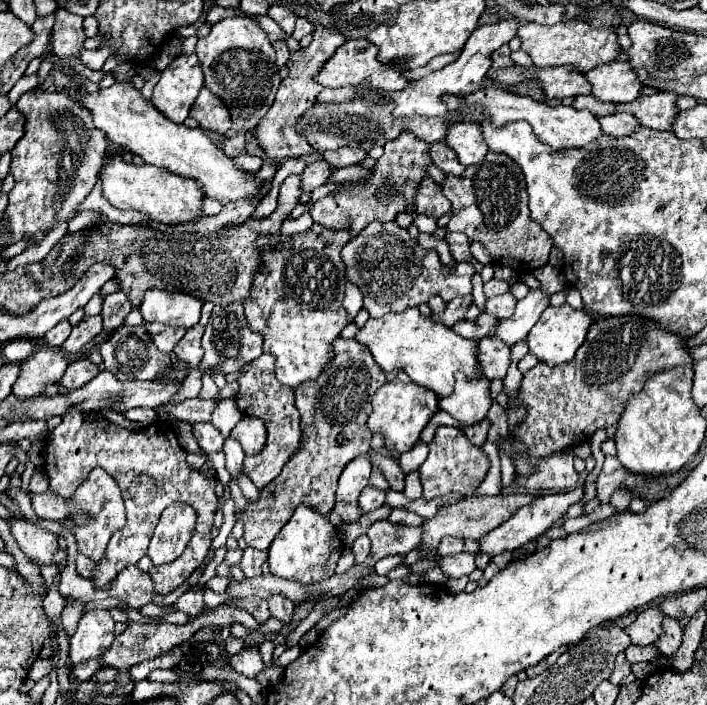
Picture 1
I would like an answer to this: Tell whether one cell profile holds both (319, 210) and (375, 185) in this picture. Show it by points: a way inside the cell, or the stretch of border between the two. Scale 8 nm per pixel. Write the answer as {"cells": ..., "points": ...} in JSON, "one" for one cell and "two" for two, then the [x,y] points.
{"cells":"one","points":[[317,213],[330,217]]}

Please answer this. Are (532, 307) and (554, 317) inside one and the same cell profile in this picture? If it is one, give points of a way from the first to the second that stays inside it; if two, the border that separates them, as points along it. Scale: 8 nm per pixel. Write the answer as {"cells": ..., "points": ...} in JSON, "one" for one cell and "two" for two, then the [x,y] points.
{"cells":"two","points":[[525,340],[530,330],[540,319],[542,312],[545,312],[546,308],[551,306]]}

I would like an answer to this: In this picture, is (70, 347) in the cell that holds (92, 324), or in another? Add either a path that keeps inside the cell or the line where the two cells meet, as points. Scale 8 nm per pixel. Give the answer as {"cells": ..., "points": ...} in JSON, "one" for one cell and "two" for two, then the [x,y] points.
{"cells":"one","points":[[77,343]]}

